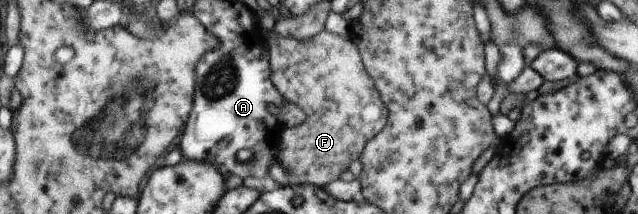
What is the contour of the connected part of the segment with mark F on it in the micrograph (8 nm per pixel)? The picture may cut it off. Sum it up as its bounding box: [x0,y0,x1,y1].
[269,28,388,186]

